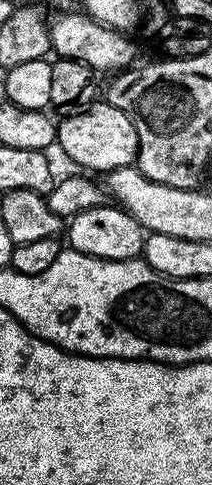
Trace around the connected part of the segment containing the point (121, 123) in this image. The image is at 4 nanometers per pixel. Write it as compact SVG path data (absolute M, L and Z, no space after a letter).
M105 100L98 101L96 104L88 106L85 110L79 110L76 114L62 117L57 122L56 145L58 147L61 146L62 152L77 165L74 167L84 168L89 172L97 172L93 170L101 170L100 172L118 170L124 166L134 165L137 160L137 133L135 132L135 124L131 124L131 120L123 111L109 105L108 101Z

